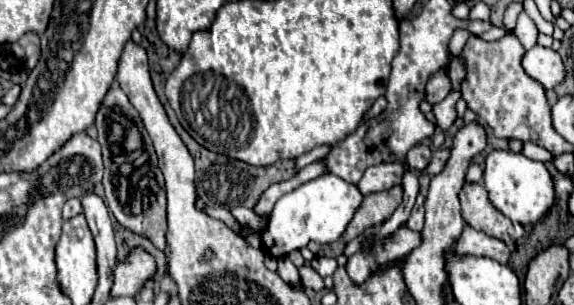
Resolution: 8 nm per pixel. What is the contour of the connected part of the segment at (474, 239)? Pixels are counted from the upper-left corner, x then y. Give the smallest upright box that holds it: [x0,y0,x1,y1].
[454,225,510,265]

